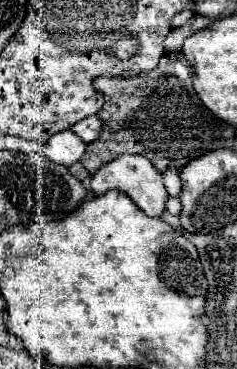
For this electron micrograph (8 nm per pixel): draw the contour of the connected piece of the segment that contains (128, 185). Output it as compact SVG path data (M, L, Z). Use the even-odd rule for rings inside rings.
M123 154L119 158L115 158L113 162L105 164L103 168L99 168L91 176L91 190L95 196L105 194L107 190L125 192L137 204L137 208L143 210L147 216L161 216L161 212L165 210L165 202L167 202L167 190L165 190L161 178L163 176L149 164L147 158L135 156L135 154Z

